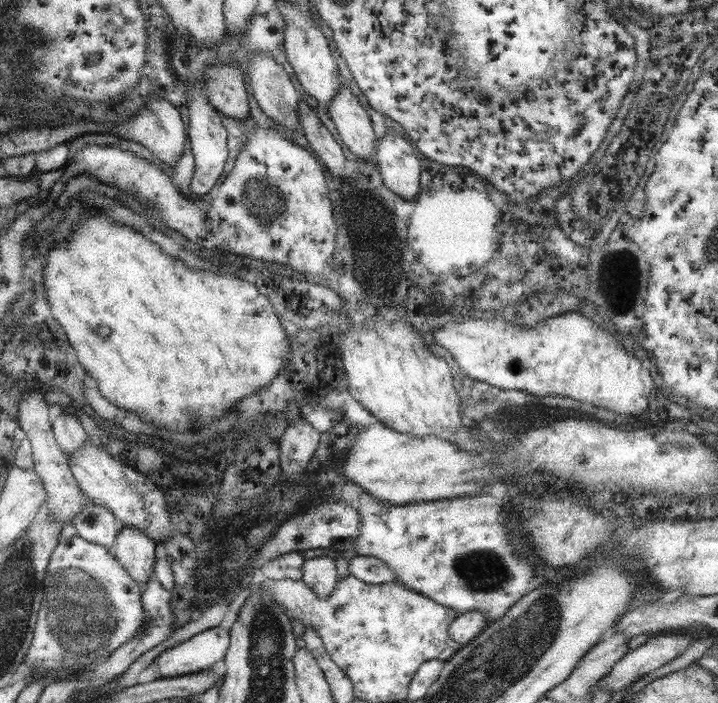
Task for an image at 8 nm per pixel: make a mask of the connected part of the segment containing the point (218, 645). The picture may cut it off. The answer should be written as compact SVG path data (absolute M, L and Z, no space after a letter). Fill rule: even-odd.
M208 628L196 636L166 649L158 659L160 677L177 677L200 673L222 660L230 646L228 630Z

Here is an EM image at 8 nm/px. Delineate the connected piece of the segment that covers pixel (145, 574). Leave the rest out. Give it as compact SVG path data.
M123 526L118 531L114 545L110 549L114 558L121 564L136 582L148 582L151 580L152 568L154 568L154 542L138 528Z

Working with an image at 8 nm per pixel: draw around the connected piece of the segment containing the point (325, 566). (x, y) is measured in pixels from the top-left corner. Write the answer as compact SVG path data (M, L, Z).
M328 556L310 558L303 565L302 580L312 587L319 597L329 597L337 585L335 560Z

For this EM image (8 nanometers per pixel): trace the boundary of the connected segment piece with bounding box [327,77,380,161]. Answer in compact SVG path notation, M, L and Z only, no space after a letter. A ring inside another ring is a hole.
M342 77L339 83L327 106L327 113L337 128L340 140L352 153L360 156L360 160L376 161L375 150L380 141L374 135L371 118Z

